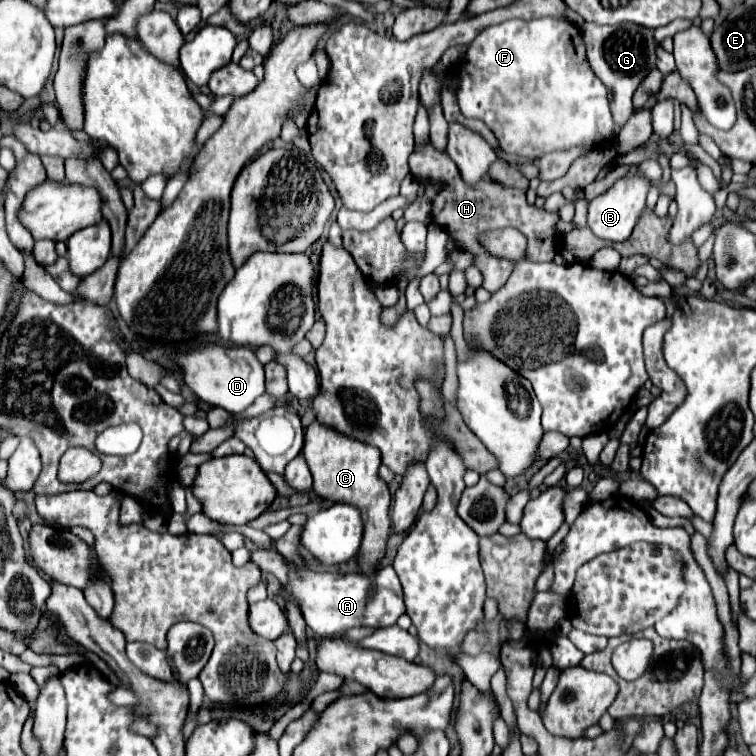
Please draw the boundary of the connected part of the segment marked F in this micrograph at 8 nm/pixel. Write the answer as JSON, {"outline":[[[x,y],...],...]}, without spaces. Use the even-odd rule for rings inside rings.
{"outline":[[[514,18],[484,28],[468,46],[464,60],[456,66],[454,78],[460,112],[466,118],[482,120],[496,134],[500,148],[506,154],[536,160],[556,150],[570,150],[576,146],[590,150],[612,144],[620,134],[620,126],[614,122],[608,104],[608,90],[588,64],[584,38],[580,36],[580,30],[566,20]]]}

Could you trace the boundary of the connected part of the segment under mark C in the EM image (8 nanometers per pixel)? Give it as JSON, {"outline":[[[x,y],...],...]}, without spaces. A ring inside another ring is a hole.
{"outline":[[[312,420],[304,434],[304,458],[310,466],[314,478],[314,490],[324,500],[354,504],[362,512],[364,520],[364,538],[360,546],[360,568],[366,574],[374,572],[374,564],[384,556],[386,540],[390,534],[390,490],[386,482],[378,478],[380,468],[380,452],[370,444],[360,444],[360,440],[352,440],[350,436],[340,436],[330,426],[324,426],[320,420]]]}

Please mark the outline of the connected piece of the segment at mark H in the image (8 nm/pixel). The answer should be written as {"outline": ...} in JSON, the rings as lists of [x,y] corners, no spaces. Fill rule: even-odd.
{"outline":[[[426,144],[422,148],[414,148],[414,152],[410,156],[410,172],[414,176],[428,176],[428,178],[434,178],[434,180],[444,180],[444,186],[436,194],[436,200],[434,200],[434,206],[432,206],[432,218],[442,228],[446,228],[462,244],[464,250],[468,250],[476,256],[474,266],[482,272],[482,276],[484,276],[482,286],[488,292],[496,292],[508,280],[508,276],[512,274],[514,264],[510,260],[504,260],[504,258],[494,258],[480,244],[478,238],[482,234],[486,234],[490,230],[498,230],[498,228],[516,228],[528,238],[528,248],[526,248],[526,258],[528,260],[550,262],[552,256],[556,254],[558,238],[556,238],[554,226],[558,222],[558,212],[550,214],[550,212],[544,212],[542,208],[528,206],[524,192],[520,192],[516,188],[502,188],[492,180],[484,180],[476,188],[466,186],[460,178],[460,172],[458,172],[456,164],[448,158],[448,154],[436,152],[430,144]]]}

